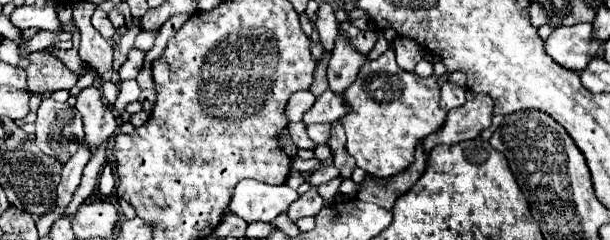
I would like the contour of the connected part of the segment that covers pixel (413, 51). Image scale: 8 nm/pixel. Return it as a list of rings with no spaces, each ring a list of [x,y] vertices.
[[[397,37],[393,41],[393,49],[397,53],[397,65],[403,71],[413,71],[415,65],[423,59],[425,49],[415,41],[415,39],[407,39],[407,37]]]

